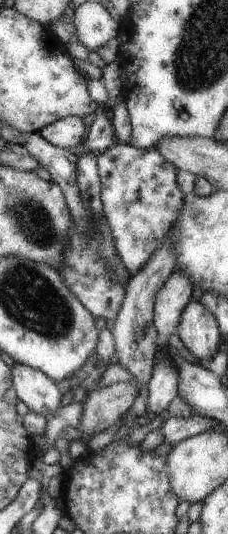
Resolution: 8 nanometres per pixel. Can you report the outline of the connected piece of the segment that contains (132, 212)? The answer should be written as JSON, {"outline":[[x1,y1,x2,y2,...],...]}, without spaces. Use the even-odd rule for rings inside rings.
{"outline":[[119,142,97,154,97,164,107,224,123,266,135,276,145,268,181,214,186,196,177,182,178,169,156,148,143,150]]}

